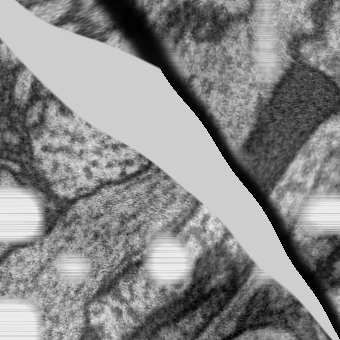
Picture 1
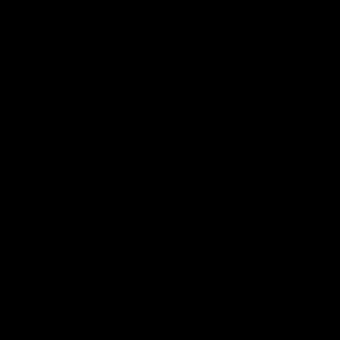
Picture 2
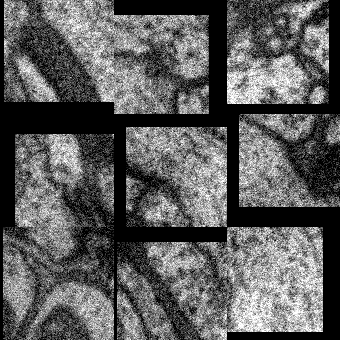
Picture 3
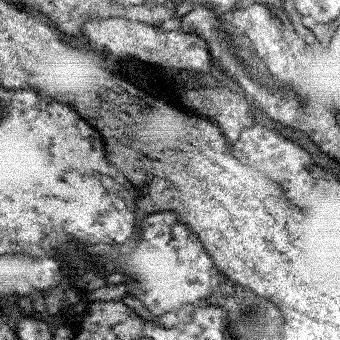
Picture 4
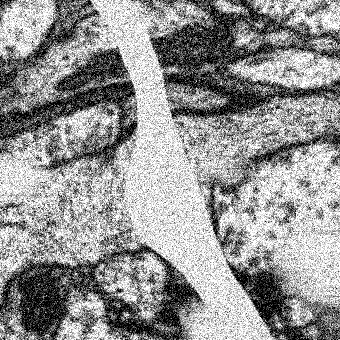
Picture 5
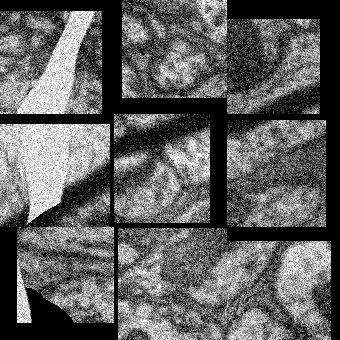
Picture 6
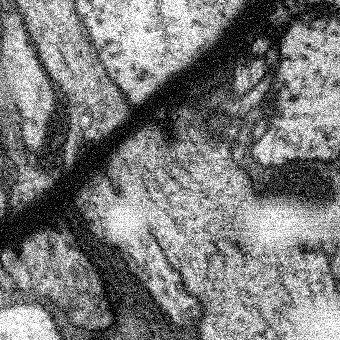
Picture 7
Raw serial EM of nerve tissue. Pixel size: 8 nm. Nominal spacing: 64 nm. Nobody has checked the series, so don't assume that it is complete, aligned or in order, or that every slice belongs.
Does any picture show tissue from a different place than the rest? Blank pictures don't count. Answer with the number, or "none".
none

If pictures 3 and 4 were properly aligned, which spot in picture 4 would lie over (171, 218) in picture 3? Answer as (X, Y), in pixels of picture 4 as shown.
(261, 160)

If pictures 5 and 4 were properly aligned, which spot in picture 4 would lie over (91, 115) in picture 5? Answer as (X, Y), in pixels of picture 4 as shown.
(268, 137)

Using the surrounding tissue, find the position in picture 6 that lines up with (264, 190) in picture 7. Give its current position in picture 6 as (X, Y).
(235, 81)

